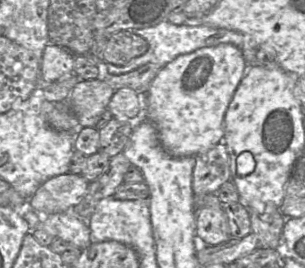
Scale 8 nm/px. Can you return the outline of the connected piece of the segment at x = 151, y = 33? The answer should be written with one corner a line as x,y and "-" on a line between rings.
163,21
153,27
128,31
132,31
143,37
147,42
148,50
143,55
132,59
127,65
124,66
117,66
111,63
104,62
96,57
90,57
90,59
93,60
93,63
96,64
96,66
98,67
98,78
104,80
106,76
119,76
123,73
133,71
147,63
154,63
158,65
159,68
162,68
166,64
173,61
179,55
191,53
203,47
216,46
222,43
231,43
241,49
247,64
247,69
252,64
258,63
257,51
260,49
260,47
256,40
249,35
234,30
216,28
209,25
175,25
169,21

